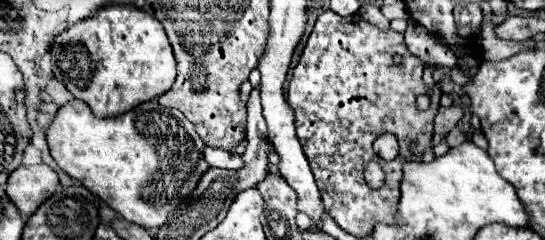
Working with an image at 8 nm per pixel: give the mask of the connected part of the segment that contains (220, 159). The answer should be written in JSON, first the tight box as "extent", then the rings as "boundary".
{"extent":[204,148,244,170],"boundary":[[[208,148],[204,150],[204,158],[208,160],[210,166],[216,166],[216,168],[230,168],[230,170],[238,170],[244,166],[244,160],[240,154],[234,154],[234,152],[226,152],[226,150],[220,150],[220,148]]]}

